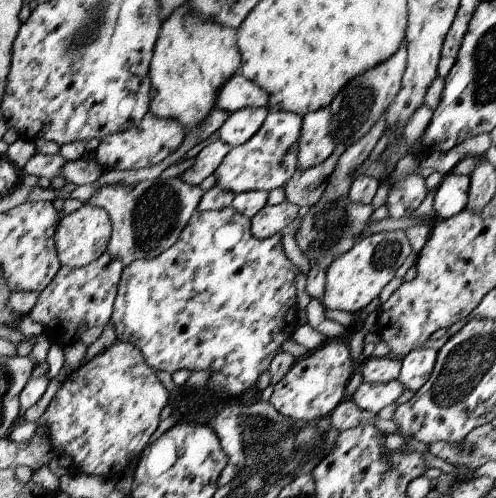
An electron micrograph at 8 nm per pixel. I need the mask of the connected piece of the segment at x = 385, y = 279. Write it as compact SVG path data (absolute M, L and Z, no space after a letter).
M385 231L360 238L348 253L334 260L325 272L324 308L358 314L380 295L411 252L410 242L404 231Z

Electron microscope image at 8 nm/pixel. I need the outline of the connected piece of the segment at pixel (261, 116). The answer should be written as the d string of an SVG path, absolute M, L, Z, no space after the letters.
M246 108L230 113L230 117L219 129L220 140L231 148L248 143L260 131L270 110Z

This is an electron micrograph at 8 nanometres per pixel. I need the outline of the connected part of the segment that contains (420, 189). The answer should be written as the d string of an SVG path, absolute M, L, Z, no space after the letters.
M418 171L411 176L397 182L388 196L388 210L390 217L400 219L411 216L428 195L425 179L418 175Z

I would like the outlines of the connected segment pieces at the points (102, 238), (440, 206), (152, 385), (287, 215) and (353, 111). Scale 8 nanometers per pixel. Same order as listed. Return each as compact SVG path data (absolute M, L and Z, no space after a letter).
M87 203L72 214L64 216L56 228L54 237L59 262L72 269L91 265L107 253L111 241L110 232L113 232L113 228L110 228L110 214L104 208Z
M448 173L434 196L434 221L440 222L466 209L471 183L467 175Z
M116 339L90 362L69 374L37 425L45 425L54 455L72 460L70 473L104 476L115 482L160 424L160 410L170 394L134 343Z
M285 200L277 206L264 206L251 219L251 236L266 239L275 236L298 216L298 206Z
M404 40L395 54L367 72L352 78L352 81L336 94L335 101L328 106L331 114L331 135L335 139L335 144L356 143L372 129L372 126L394 103L395 97L401 90L401 81L407 66L407 45L408 42Z

